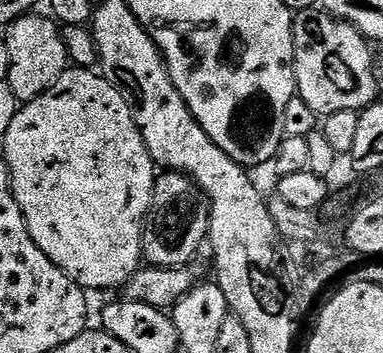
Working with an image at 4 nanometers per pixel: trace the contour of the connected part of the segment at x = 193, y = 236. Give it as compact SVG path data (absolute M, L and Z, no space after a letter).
M163 171L155 178L155 190L151 206L147 212L147 220L143 223L143 255L146 264L160 269L177 269L191 263L195 252L204 248L211 228L211 206L207 203L207 197L203 194L203 188L193 177L185 173Z

